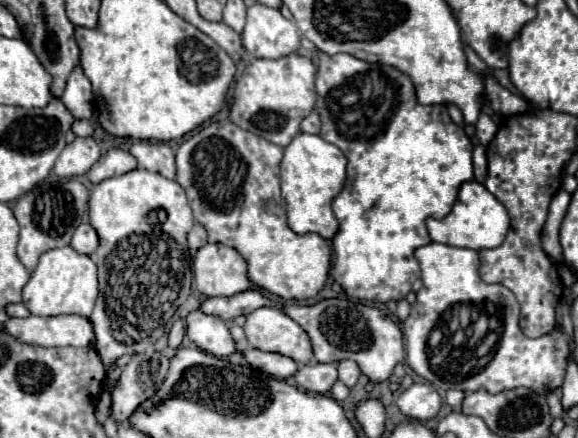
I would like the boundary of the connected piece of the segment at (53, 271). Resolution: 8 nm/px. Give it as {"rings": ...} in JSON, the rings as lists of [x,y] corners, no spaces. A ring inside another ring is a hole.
{"rings":[[[71,245],[61,249],[51,249],[39,257],[39,265],[35,267],[29,283],[23,287],[23,303],[33,315],[83,315],[89,317],[97,299],[97,265],[89,255],[77,253]]]}

